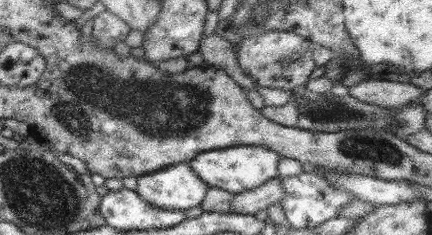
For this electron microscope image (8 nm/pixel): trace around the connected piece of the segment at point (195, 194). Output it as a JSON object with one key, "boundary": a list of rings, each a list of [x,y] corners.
{"boundary":[[[189,162],[169,165],[164,169],[156,170],[154,173],[138,176],[138,187],[135,189],[137,194],[145,202],[155,205],[157,208],[169,210],[186,211],[190,207],[201,205],[204,201],[208,184],[196,175]]]}

